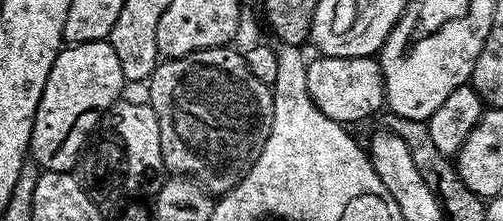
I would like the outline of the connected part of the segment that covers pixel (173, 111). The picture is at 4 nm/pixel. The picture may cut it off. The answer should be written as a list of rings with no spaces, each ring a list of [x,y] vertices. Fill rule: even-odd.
[[[216,45],[191,55],[170,57],[158,64],[148,84],[148,103],[159,119],[159,139],[163,143],[166,170],[173,175],[192,177],[210,195],[232,189],[263,151],[273,122],[273,90],[251,75],[244,52],[236,53],[233,47]]]

